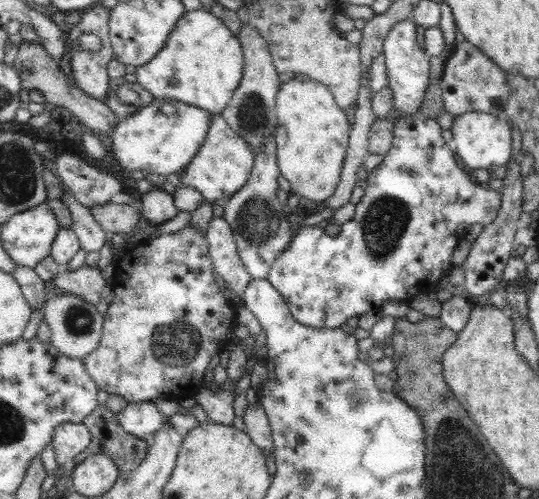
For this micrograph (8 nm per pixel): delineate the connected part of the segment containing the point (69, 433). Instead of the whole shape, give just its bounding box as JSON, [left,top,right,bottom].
[52,423,92,467]

